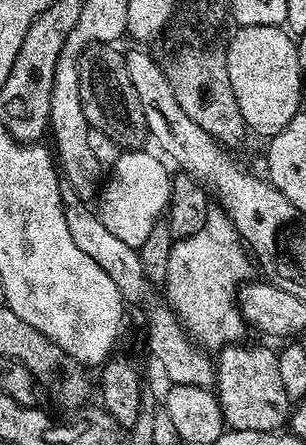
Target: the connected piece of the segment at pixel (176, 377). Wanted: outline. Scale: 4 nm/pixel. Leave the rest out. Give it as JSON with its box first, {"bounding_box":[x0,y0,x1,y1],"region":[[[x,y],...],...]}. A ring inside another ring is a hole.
{"bounding_box":[63,186,216,388],"region":[[[63,186],[64,221],[68,221],[68,233],[72,233],[72,241],[76,241],[76,246],[83,253],[88,253],[88,257],[92,257],[92,261],[96,261],[96,265],[100,265],[100,269],[108,273],[108,277],[112,277],[112,282],[116,284],[116,289],[120,289],[127,304],[142,303],[148,327],[146,343],[150,346],[155,361],[162,366],[163,373],[170,378],[169,382],[209,388],[216,379],[216,367],[211,356],[191,339],[165,298],[159,292],[158,295],[154,292],[155,284],[148,277],[144,277],[144,265],[140,265],[137,250],[132,245],[124,245],[120,237],[113,235],[104,226],[104,221],[100,221],[97,210],[91,204],[89,207],[77,194],[81,195],[73,186]]]}

